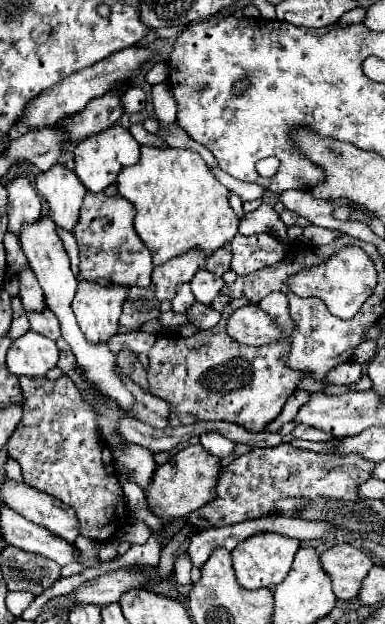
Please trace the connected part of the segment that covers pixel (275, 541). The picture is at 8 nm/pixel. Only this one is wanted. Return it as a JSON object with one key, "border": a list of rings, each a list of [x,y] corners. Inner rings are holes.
{"border":[[[276,533],[252,535],[250,539],[238,543],[232,551],[232,563],[234,563],[238,583],[248,589],[260,589],[260,587],[274,589],[288,575],[298,547],[300,547],[298,539],[286,537],[286,535],[276,535]]]}

